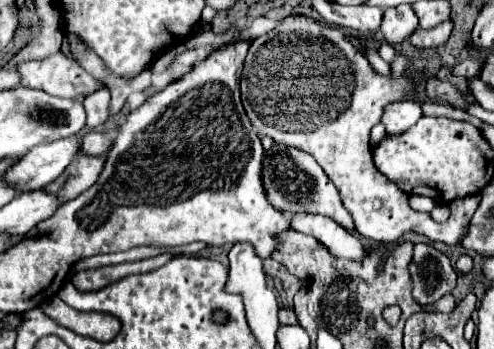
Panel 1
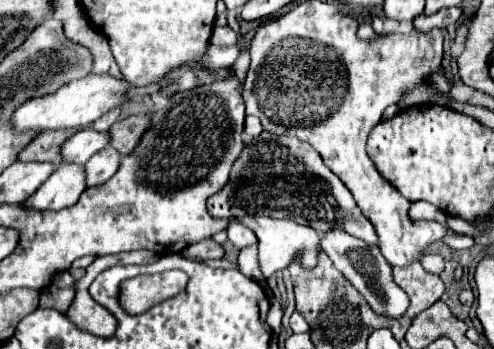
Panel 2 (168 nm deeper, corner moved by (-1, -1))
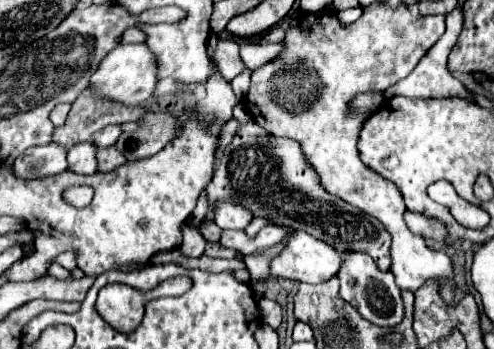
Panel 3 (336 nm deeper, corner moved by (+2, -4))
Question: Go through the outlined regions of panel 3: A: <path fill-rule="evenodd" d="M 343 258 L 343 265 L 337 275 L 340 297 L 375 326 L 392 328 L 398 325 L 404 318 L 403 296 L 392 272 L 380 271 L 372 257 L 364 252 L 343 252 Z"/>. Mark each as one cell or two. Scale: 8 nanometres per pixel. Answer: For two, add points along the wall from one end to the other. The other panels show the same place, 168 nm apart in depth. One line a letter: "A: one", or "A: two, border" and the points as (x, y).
A: one

